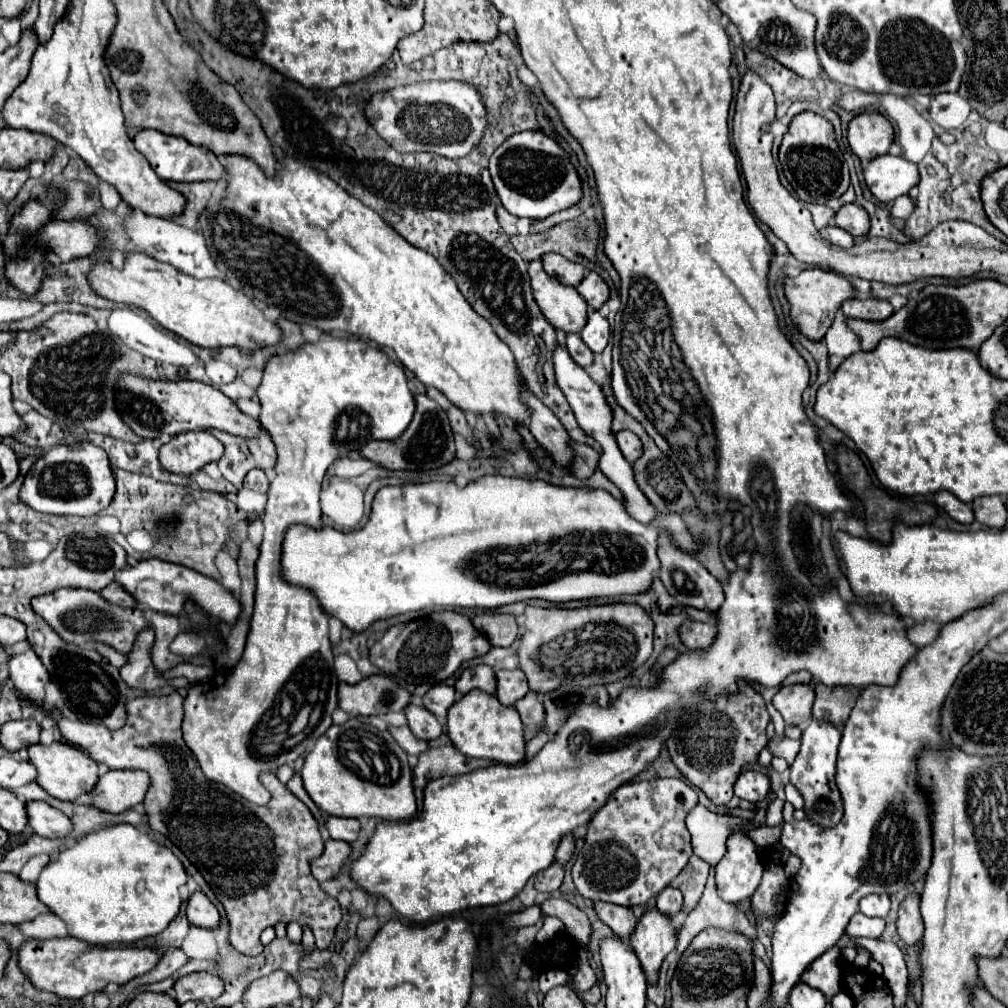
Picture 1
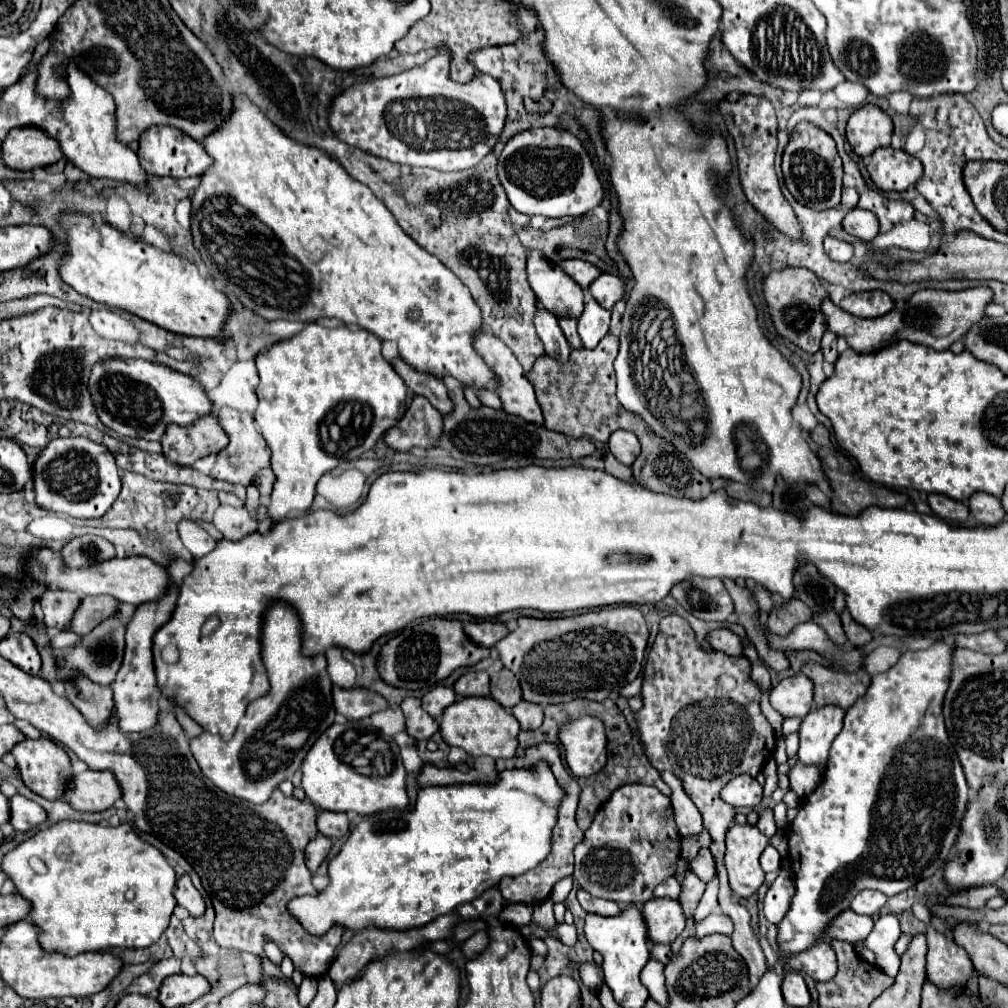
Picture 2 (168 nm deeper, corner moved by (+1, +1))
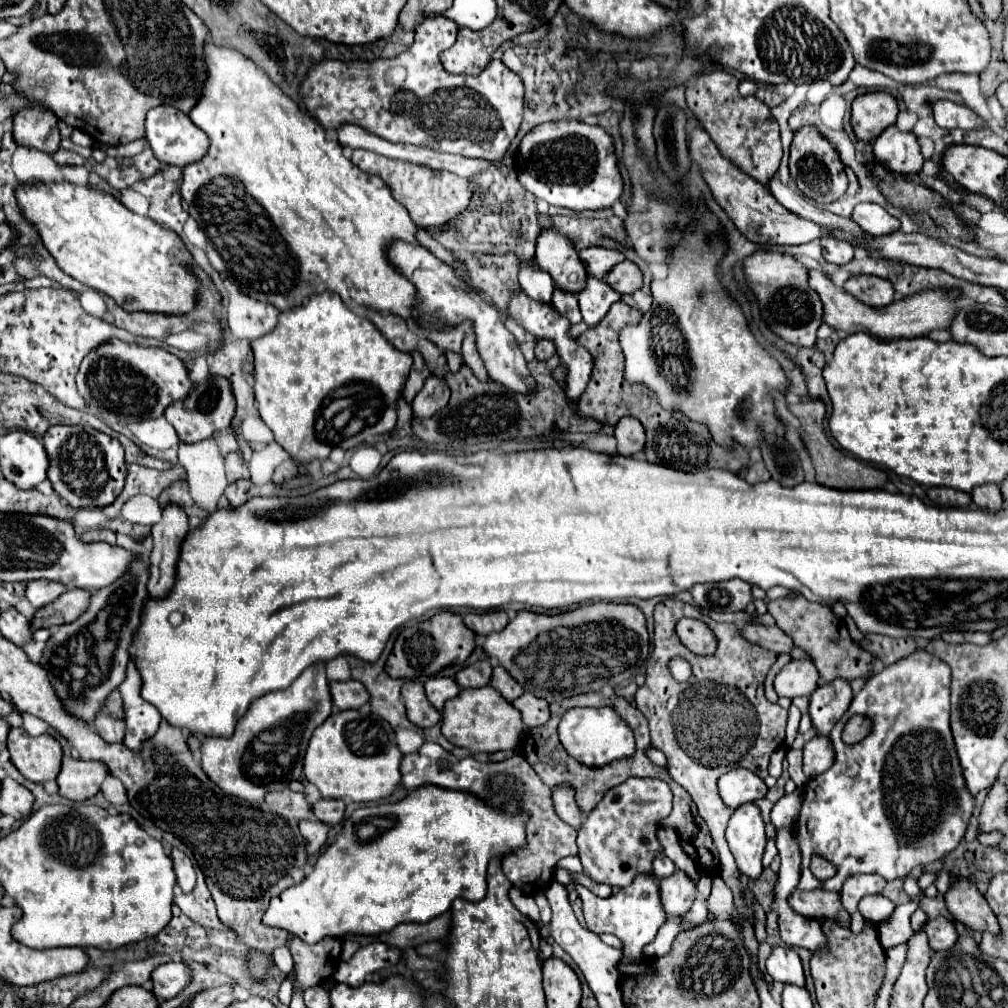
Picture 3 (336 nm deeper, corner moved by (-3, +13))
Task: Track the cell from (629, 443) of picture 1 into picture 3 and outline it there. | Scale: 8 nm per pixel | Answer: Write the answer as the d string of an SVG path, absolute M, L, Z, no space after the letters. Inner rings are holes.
M622 417L614 427L620 455L634 455L644 449L644 427L634 417Z

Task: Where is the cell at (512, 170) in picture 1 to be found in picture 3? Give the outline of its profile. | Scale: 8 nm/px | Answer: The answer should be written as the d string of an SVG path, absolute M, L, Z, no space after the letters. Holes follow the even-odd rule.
M574 119L542 123L526 133L516 151L516 169L520 185L536 199L572 211L610 207L622 193L622 177L610 135L600 127Z

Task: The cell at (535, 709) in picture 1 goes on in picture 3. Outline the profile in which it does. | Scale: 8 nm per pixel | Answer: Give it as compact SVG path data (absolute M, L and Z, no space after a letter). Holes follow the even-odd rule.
M524 693L520 699L514 699L512 705L522 713L522 721L526 727L540 727L550 719L550 709L548 709L548 701L540 699L532 693Z

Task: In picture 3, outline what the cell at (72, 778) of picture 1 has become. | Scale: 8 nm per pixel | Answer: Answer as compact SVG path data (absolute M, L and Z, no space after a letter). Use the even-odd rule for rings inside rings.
M14 727L8 735L8 751L12 763L28 781L54 781L60 773L62 747L50 733L32 737L24 729Z

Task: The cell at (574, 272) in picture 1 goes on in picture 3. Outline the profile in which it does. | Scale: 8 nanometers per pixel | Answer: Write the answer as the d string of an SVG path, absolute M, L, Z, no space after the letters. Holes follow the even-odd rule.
M588 247L582 249L580 259L588 271L588 275L596 277L596 279L604 279L604 275L620 261L624 261L624 255L620 251L610 251L604 247Z

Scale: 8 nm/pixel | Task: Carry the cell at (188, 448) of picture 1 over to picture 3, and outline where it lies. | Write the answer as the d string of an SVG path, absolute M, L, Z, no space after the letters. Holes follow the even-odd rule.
M212 377L206 387L196 385L196 389L188 395L186 401L172 403L172 407L168 407L164 417L176 429L178 439L182 443L196 443L196 441L210 439L218 431L228 429L230 423L232 423L234 411L236 411L236 401L234 401L234 395L230 391L228 381L224 377L222 379L220 377Z

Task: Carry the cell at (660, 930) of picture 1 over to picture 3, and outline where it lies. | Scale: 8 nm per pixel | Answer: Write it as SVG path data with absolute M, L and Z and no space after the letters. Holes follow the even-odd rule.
M676 869L674 875L660 879L660 901L668 917L682 917L690 911L696 889L690 877Z

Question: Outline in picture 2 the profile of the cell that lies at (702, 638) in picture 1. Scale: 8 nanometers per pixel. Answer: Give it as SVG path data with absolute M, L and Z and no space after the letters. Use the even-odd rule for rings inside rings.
M718 629L718 631L712 631L710 637L708 637L708 643L712 647L716 647L718 651L724 651L728 655L742 655L744 651L744 645L740 641L740 637L728 629Z

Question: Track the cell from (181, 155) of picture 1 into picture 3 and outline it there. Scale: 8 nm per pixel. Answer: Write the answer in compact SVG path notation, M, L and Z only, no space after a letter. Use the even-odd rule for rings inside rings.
M160 105L148 111L146 141L154 151L154 157L166 165L186 167L188 163L200 161L208 153L208 135L204 135L204 131L200 131L200 127L196 127L186 113L168 105Z

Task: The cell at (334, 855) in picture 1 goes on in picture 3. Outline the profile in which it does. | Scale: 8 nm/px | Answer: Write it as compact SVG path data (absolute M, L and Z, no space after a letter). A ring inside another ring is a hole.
M308 819L308 821L300 823L300 833L306 839L306 849L308 849L310 855L318 853L324 847L324 843L328 839L328 829L330 827L324 825L324 823L320 823L320 821L310 821Z

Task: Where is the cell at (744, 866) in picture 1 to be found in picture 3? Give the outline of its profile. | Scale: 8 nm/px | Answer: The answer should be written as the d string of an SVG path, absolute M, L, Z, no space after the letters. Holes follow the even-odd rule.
M744 803L734 809L726 827L726 839L738 869L746 877L758 879L764 869L762 855L766 847L766 831L760 809L754 803Z

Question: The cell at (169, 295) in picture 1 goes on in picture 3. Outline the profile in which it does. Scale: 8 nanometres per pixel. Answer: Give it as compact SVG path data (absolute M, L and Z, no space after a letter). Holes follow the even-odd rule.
M24 183L16 189L24 217L38 229L44 247L52 253L58 267L76 281L112 297L126 311L150 311L166 315L186 315L196 307L200 279L194 275L194 259L184 241L170 229L160 227L148 217L126 209L116 197L72 183Z

